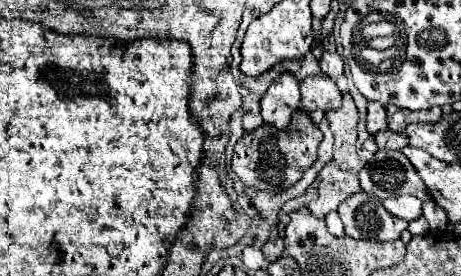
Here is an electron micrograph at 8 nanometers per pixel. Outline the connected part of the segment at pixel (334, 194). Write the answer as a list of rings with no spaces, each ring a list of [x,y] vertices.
[[[329,161],[321,169],[321,183],[319,183],[319,199],[313,201],[307,209],[315,217],[325,217],[331,211],[337,211],[339,203],[343,203],[347,197],[355,195],[361,191],[359,177],[343,173],[335,161]]]

